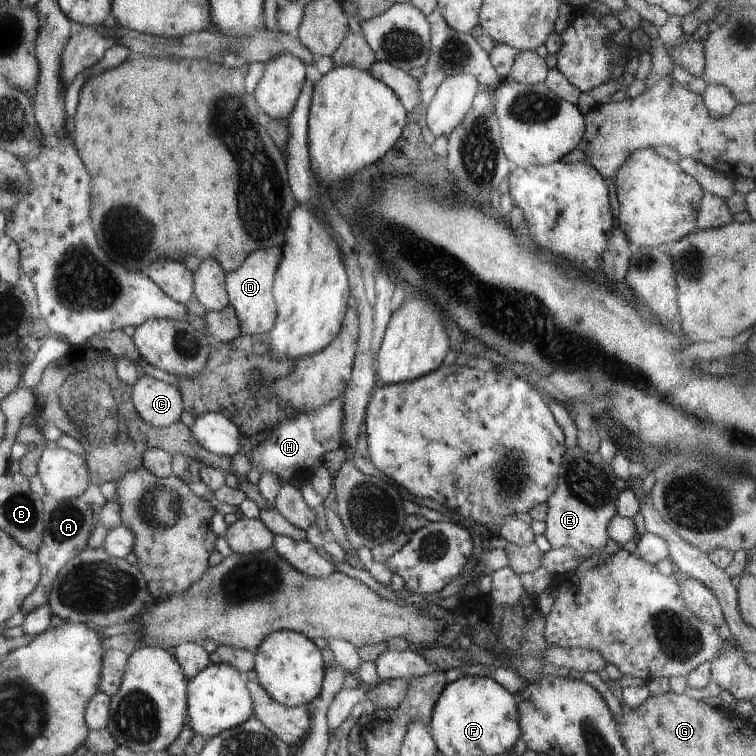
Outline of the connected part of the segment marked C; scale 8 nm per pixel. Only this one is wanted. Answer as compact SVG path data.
M149 375L140 377L134 388L136 408L148 423L167 427L180 422L186 406L179 388Z

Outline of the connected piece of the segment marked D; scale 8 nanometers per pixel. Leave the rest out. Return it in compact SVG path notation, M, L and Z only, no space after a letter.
M270 248L270 250L258 250L249 255L244 266L226 274L226 288L229 289L229 305L237 312L241 321L242 335L266 334L276 324L277 306L272 292L274 274L280 261L282 250Z

